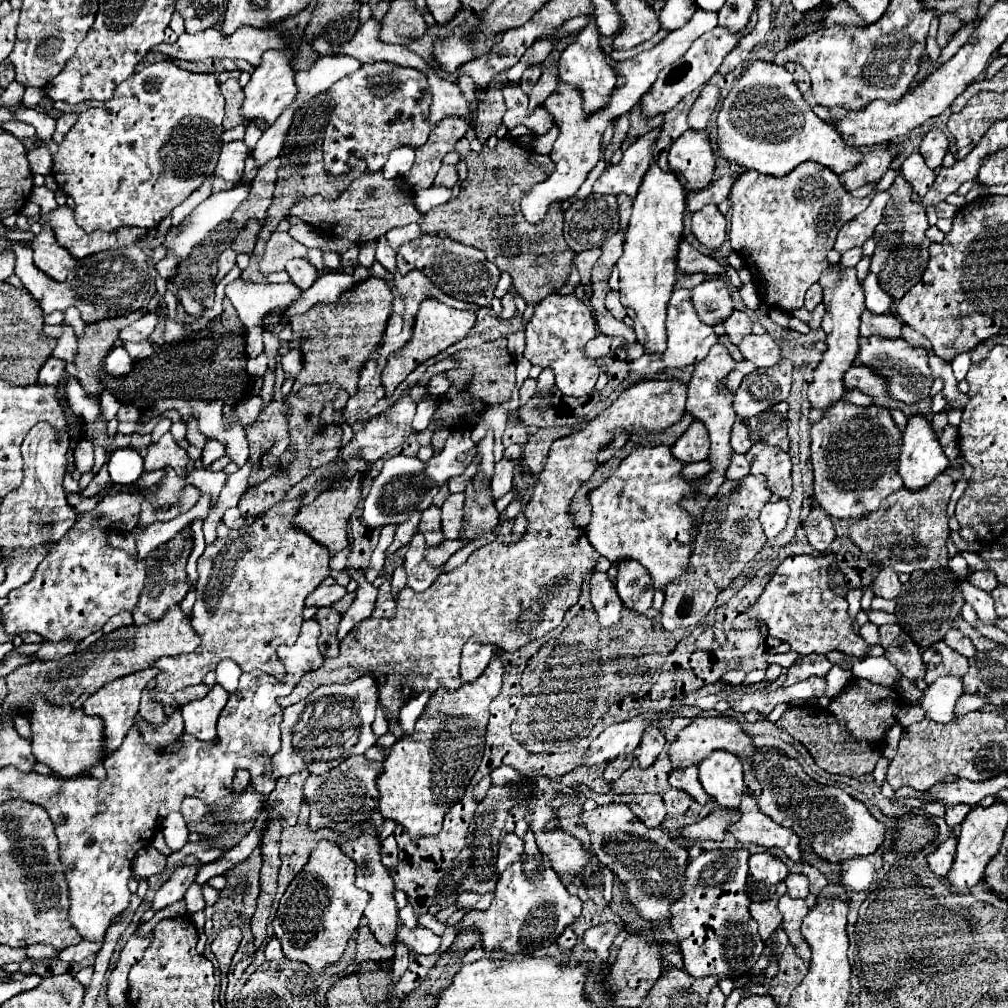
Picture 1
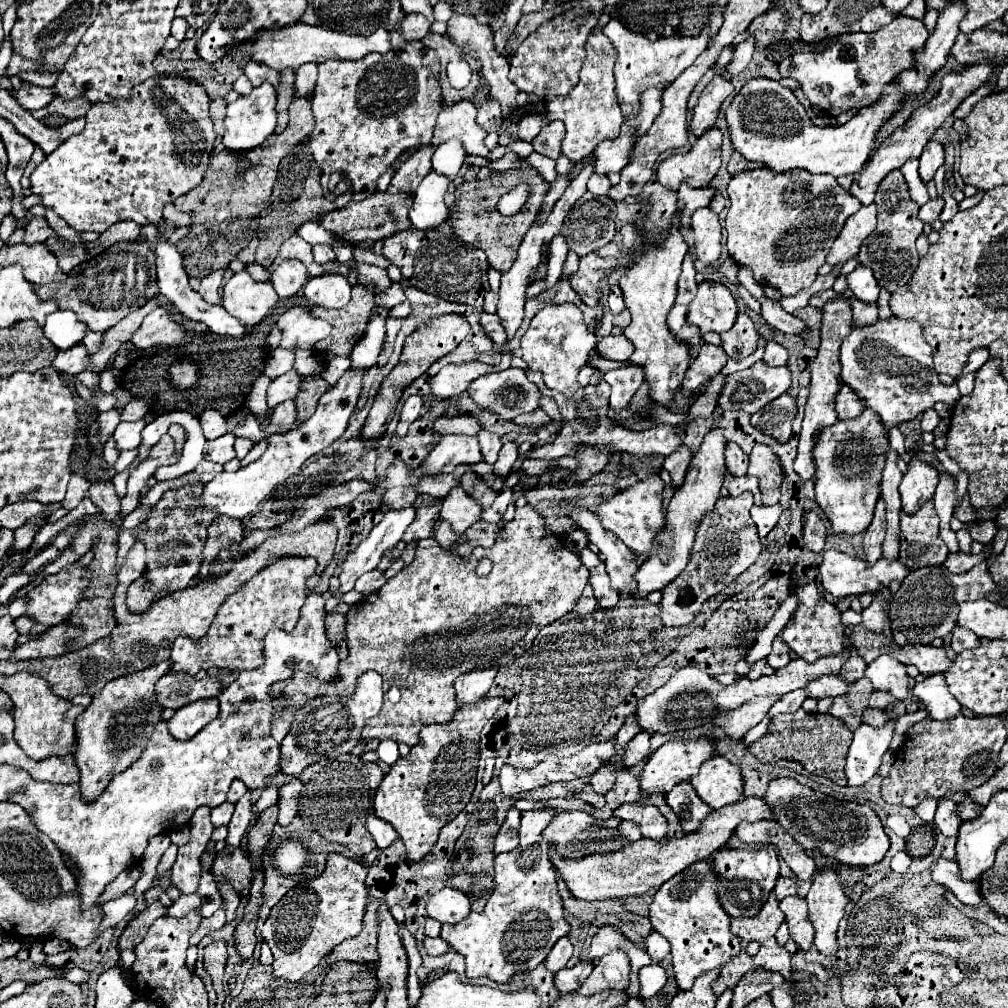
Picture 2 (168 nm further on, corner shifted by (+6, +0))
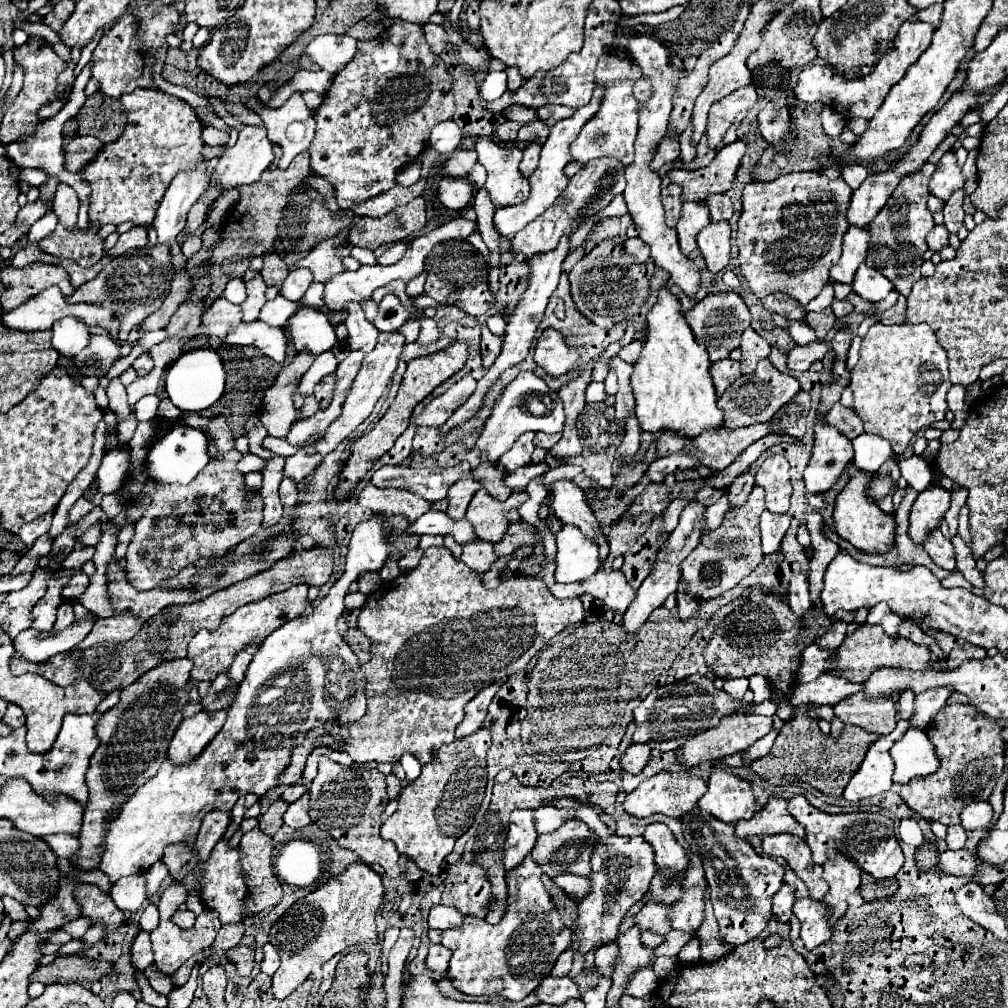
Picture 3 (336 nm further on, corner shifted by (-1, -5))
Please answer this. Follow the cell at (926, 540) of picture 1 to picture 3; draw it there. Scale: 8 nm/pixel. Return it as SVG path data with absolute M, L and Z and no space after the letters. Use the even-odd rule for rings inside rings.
M934 530L934 534L930 534L930 538L924 542L924 550L930 554L934 564L938 564L940 568L956 570L954 546L950 546L950 540L946 540L940 530Z

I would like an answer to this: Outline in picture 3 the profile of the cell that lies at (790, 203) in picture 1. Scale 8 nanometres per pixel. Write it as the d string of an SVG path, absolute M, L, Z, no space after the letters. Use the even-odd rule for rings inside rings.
M790 172L774 182L750 182L742 192L742 216L738 222L738 258L742 276L748 280L754 296L764 298L774 292L784 292L806 306L820 294L828 282L828 270L834 266L842 252L842 238L848 230L846 208L852 190L842 178L826 178L818 172Z

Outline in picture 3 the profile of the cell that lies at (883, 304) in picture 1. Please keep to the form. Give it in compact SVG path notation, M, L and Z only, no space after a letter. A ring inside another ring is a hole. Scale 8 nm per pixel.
M862 264L854 276L852 288L864 300L876 304L888 296L888 292L892 290L892 282L888 278L884 278L878 270Z

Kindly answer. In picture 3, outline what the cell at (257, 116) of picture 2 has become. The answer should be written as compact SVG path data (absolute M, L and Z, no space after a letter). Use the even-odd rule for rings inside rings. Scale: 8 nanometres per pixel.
M246 126L238 134L238 142L220 156L210 186L218 186L220 194L224 194L242 184L254 184L272 160L272 142L266 138L266 128Z

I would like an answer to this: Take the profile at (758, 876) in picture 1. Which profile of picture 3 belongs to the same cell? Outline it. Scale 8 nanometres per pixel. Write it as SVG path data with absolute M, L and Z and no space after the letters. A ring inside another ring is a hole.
M698 806L682 818L682 828L690 850L702 858L722 942L740 946L754 940L772 918L772 896L784 884L784 868L770 856L758 856L746 840L734 834L734 826L702 814Z

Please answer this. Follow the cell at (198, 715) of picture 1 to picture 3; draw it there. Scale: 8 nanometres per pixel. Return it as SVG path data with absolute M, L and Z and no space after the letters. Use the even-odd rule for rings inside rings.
M198 712L192 718L184 718L182 726L178 726L170 748L168 760L172 764L190 764L194 758L202 754L202 750L210 744L210 740L220 732L224 726L226 712L208 716L206 712Z

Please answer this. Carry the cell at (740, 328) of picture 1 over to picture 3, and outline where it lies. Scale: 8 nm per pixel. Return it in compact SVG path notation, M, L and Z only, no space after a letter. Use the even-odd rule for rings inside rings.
M752 328L744 330L742 334L742 344L740 344L740 350L742 350L742 362L740 362L740 368L742 368L742 374L752 374L756 370L756 364L764 358L768 358L770 354L770 344Z

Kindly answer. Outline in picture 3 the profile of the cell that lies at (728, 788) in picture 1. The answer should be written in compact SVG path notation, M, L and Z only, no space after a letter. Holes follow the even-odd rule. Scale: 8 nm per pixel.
M716 768L712 772L708 780L708 792L700 798L698 806L700 810L728 824L750 820L756 814L750 782L740 780L724 768Z

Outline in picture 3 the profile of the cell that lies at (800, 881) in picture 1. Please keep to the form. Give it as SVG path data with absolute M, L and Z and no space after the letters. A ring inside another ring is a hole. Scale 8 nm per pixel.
M782 884L778 894L774 896L774 916L778 916L778 922L788 922L792 916L792 904L794 904L794 886Z

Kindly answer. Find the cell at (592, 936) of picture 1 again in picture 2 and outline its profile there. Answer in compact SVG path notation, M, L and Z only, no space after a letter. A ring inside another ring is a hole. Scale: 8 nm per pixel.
M579 961L575 967L571 969L561 969L555 973L555 985L561 993L569 993L575 991L579 985L583 985L583 981L591 975L593 971L593 963L591 961Z

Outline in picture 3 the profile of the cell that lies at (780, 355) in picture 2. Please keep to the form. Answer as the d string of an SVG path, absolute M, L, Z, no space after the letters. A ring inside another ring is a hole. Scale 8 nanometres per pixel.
M814 340L806 346L794 346L788 352L788 368L792 370L808 370L816 360L822 360L828 352L828 344L822 340Z

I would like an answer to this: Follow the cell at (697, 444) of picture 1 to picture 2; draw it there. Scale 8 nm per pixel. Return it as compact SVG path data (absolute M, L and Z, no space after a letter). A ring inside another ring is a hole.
M679 445L677 451L673 451L671 455L665 457L663 461L663 469L667 469L671 473L671 479L673 479L673 485L679 487L683 483L683 477L685 477L685 471L691 463L691 449L687 445Z

